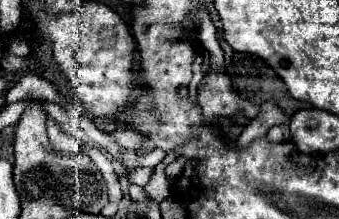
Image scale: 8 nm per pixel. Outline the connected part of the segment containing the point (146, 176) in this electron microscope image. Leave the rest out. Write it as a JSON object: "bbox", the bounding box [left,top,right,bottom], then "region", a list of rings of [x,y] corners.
{"bbox":[126,168,154,188],"region":[[[136,168],[136,170],[128,170],[126,176],[128,176],[130,182],[134,182],[134,184],[138,184],[138,186],[144,188],[144,186],[150,182],[152,172],[154,172],[152,168]]]}

